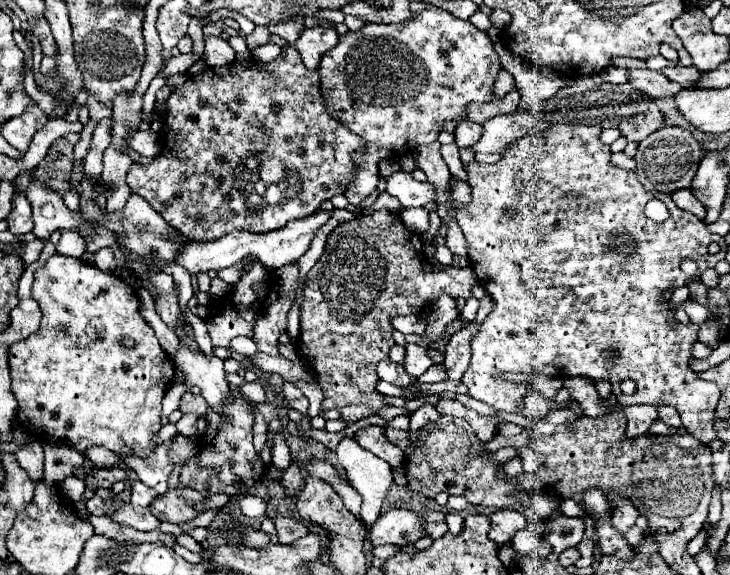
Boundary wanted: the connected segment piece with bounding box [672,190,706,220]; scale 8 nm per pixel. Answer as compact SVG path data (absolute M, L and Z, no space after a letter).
M676 190L676 192L672 194L672 198L674 198L674 202L676 202L678 208L682 208L682 210L694 214L694 216L698 216L700 220L704 218L704 212L706 212L704 206L692 196L690 190Z

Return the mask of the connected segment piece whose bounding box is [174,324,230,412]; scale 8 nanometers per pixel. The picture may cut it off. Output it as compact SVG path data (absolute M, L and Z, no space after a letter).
M190 324L184 326L180 332L180 350L174 358L174 364L178 370L186 374L186 386L198 386L202 390L202 396L206 398L208 406L212 410L220 410L226 402L230 384L226 380L224 360L220 358L206 358L196 342Z

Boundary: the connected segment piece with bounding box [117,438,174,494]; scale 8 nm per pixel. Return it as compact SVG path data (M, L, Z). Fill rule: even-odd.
M174 438L164 440L156 448L156 456L152 460L140 460L140 458L128 455L117 455L128 468L138 474L138 480L142 480L146 486L154 488L158 494L164 494L168 490L168 478L174 470L174 462L170 460L170 452L174 448Z

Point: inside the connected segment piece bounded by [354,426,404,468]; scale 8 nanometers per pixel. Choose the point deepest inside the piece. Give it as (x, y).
(371, 438)

